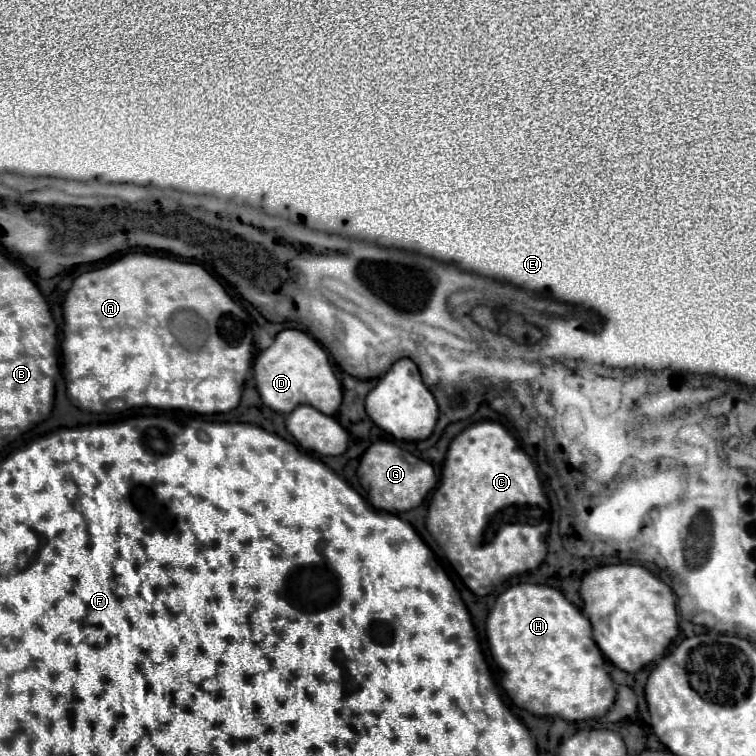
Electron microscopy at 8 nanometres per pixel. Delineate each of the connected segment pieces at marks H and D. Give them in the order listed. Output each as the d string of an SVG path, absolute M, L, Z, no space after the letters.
M516 584L511 586L509 590L505 590L497 598L495 608L489 612L487 616L487 638L489 638L489 646L491 646L491 654L495 658L495 662L499 664L499 668L505 672L501 686L509 692L507 696L523 710L529 710L537 716L559 716L563 720L569 722L577 722L577 720L589 720L589 718L601 718L609 712L609 708L615 702L615 684L613 684L613 692L611 692L611 676L605 672L605 658L601 654L601 650L597 648L597 644L591 638L591 622L581 614L581 610L577 606L573 606L558 589L546 584Z
M287 328L279 332L275 342L257 356L253 374L263 404L275 412L289 414L295 406L309 404L327 416L335 416L343 400L341 384L331 370L325 350L301 330Z

